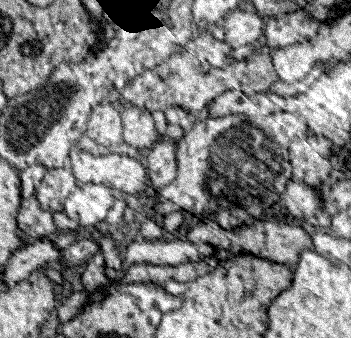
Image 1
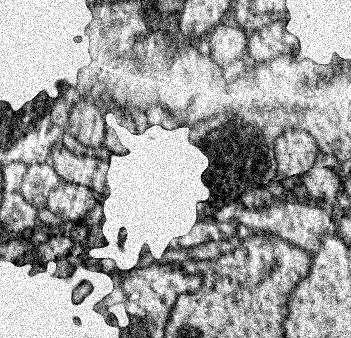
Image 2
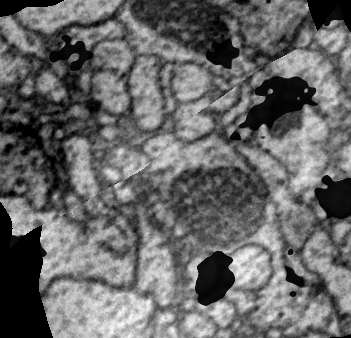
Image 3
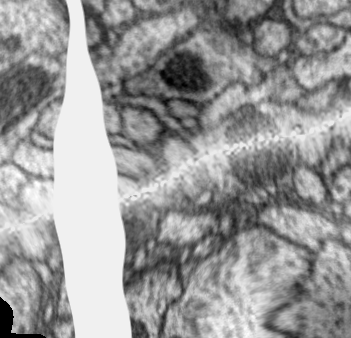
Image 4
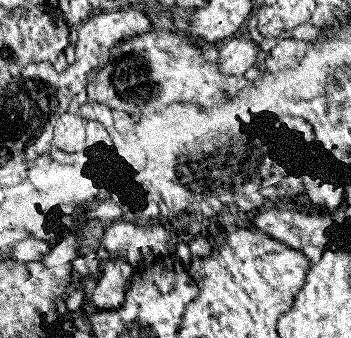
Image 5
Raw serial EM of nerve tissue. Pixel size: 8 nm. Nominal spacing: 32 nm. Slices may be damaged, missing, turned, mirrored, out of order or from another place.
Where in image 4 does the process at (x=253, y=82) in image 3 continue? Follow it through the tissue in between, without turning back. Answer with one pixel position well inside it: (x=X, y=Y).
(x=197, y=68)

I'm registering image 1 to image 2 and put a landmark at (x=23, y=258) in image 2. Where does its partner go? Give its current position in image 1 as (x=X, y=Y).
(x=44, y=265)

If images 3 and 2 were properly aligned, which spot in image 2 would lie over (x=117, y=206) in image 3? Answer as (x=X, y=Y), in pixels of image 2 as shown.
(x=235, y=241)

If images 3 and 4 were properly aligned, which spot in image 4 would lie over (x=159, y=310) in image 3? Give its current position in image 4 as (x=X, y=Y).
(x=338, y=235)

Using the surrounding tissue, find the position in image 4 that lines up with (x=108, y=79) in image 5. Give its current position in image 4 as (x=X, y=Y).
(x=159, y=74)

